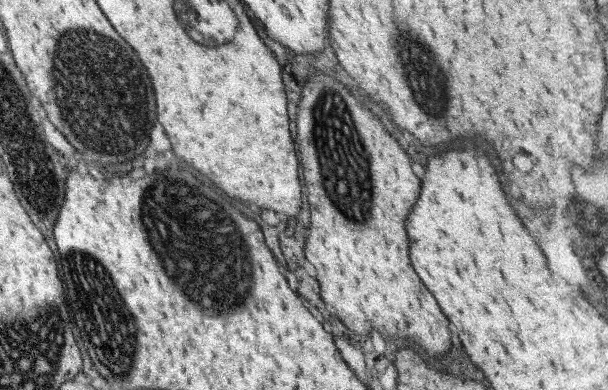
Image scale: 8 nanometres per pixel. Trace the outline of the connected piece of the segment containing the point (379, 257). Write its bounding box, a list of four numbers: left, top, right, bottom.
[298,72,450,357]

